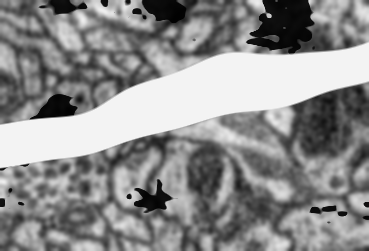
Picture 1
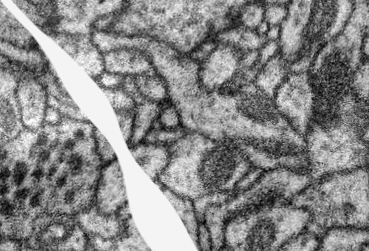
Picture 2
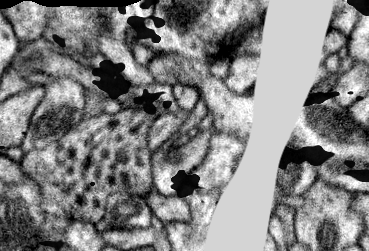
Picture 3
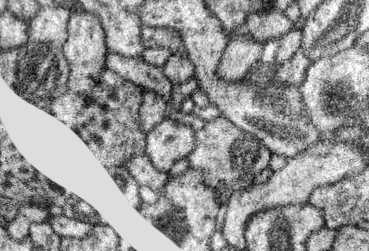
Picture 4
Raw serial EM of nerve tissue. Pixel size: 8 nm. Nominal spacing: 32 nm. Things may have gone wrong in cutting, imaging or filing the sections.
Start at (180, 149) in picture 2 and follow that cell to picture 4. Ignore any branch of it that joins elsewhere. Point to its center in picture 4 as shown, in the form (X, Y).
(229, 154)

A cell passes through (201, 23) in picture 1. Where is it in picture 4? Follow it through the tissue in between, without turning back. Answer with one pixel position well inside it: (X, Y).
(239, 57)

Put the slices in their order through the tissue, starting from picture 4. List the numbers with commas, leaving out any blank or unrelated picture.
4, 2, 1, 3

